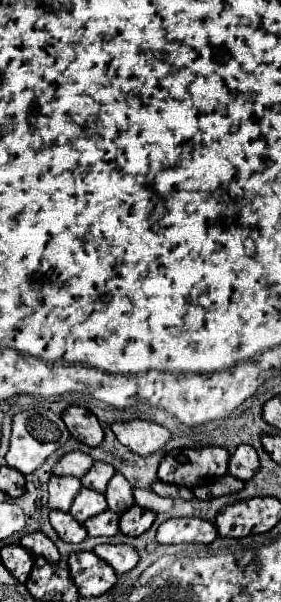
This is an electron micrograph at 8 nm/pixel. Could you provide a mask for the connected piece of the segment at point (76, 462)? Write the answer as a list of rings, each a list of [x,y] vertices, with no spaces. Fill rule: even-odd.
[[[67,452],[55,466],[53,474],[59,476],[77,476],[81,478],[93,466],[93,458],[83,452]]]

